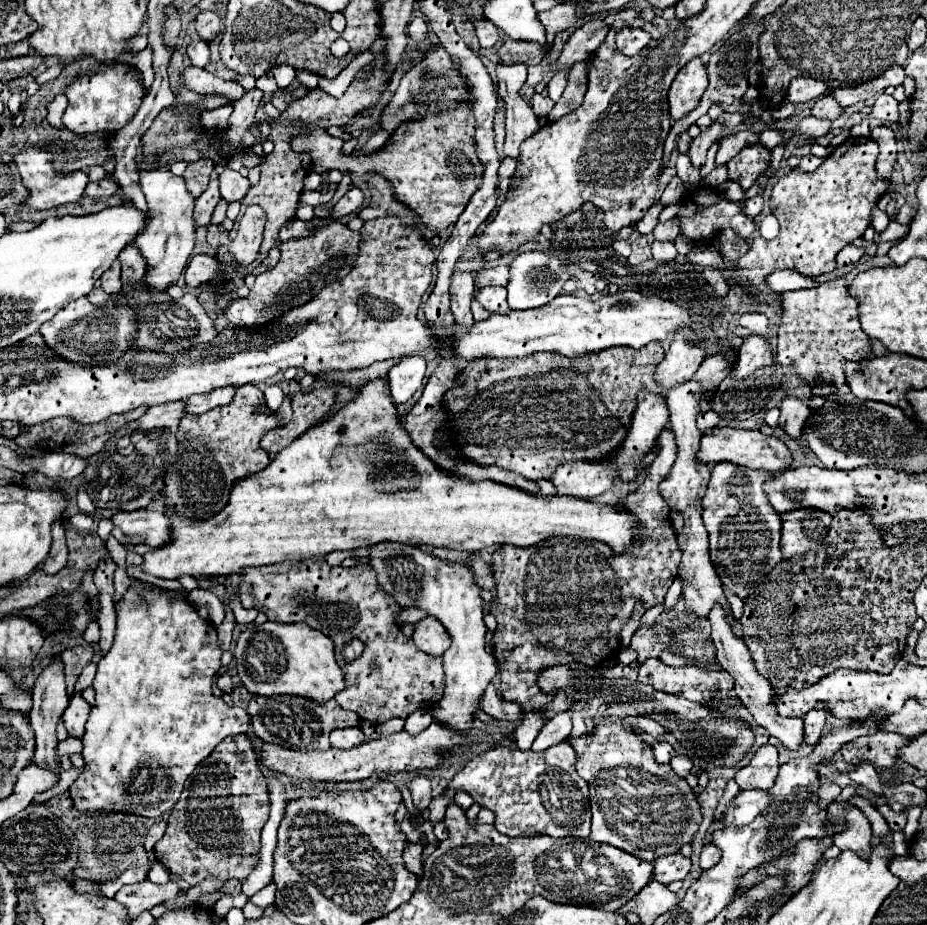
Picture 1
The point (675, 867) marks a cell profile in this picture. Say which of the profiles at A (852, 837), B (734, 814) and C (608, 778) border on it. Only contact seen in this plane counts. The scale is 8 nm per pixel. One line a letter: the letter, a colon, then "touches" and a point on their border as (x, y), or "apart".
A: apart
B: apart
C: touches (666, 854)

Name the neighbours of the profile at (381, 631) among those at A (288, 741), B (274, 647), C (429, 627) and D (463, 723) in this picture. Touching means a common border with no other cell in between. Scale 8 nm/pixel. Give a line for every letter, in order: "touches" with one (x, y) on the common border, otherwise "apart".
A: touches (346, 708)
B: touches (329, 638)
C: touches (423, 650)
D: touches (382, 588)

